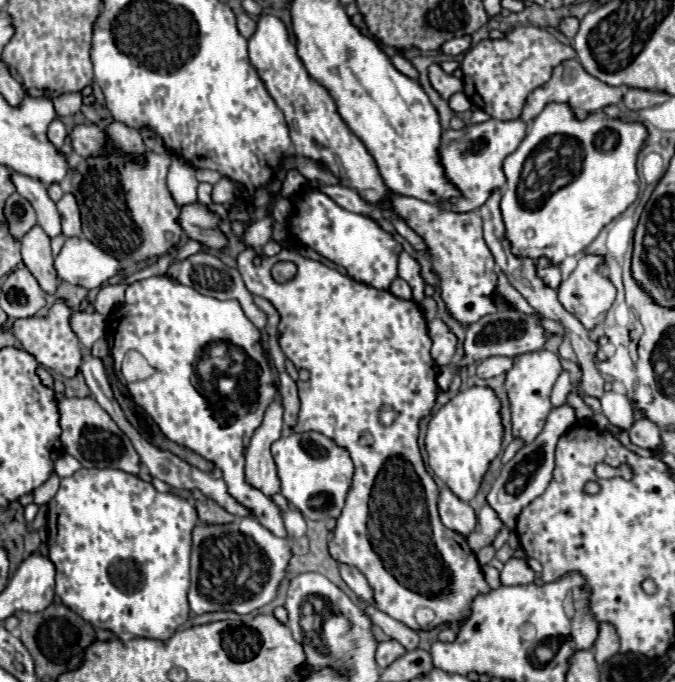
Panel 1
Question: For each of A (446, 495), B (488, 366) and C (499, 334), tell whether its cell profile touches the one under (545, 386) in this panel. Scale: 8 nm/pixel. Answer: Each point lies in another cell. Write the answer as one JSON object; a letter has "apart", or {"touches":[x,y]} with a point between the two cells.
{"A":"apart","B":{"touches":[510,367]},"C":{"touches":[527,352]}}

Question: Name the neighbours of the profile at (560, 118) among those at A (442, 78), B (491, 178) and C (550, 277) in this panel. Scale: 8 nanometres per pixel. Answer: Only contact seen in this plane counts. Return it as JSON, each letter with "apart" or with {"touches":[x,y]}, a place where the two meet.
{"A":"apart","B":{"touches":[511,153]},"C":{"touches":[549,260]}}

